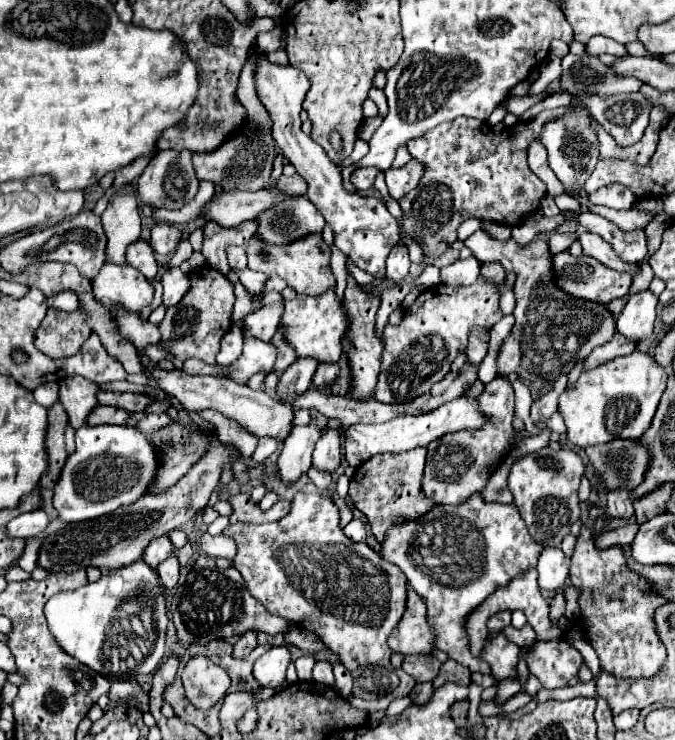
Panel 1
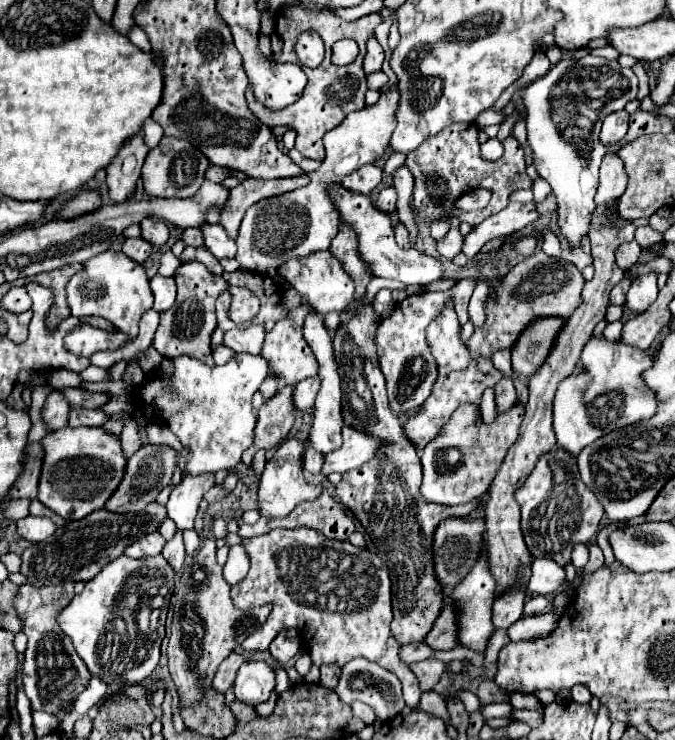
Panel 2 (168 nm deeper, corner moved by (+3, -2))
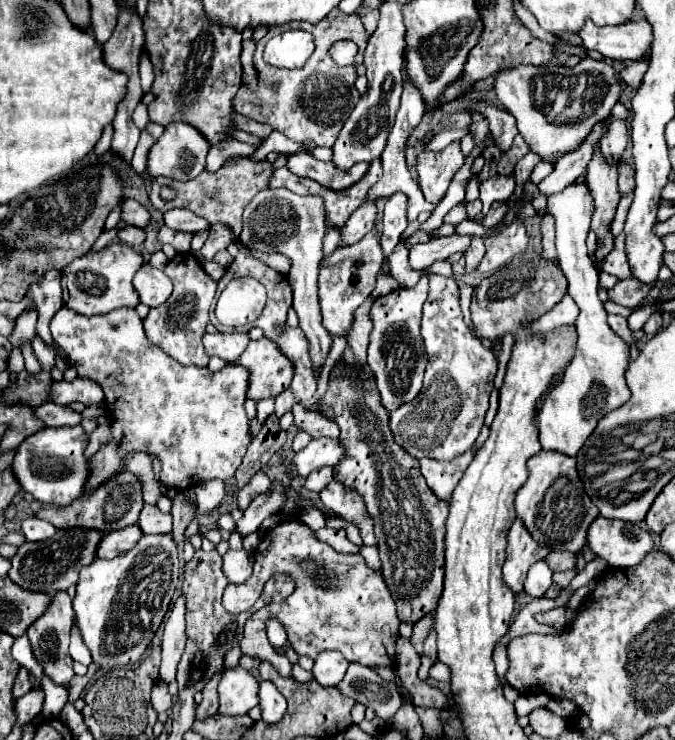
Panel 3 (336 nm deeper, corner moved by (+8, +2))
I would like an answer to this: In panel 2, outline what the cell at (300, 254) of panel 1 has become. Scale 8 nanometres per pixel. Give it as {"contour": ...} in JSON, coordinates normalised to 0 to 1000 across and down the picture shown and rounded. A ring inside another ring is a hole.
{"contour":[[[467,339],[458,347],[428,350],[413,358],[413,372],[455,407],[467,415],[470,423],[484,426],[487,420],[511,420],[523,404],[523,380],[505,364],[505,355],[487,339]]]}

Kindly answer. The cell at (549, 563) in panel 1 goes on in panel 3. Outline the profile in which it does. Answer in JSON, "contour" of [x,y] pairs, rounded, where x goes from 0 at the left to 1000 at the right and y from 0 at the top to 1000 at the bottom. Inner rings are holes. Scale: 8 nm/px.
{"contour":[[[806,758],[788,764],[785,772],[782,772],[782,780],[776,785],[776,799],[785,807],[806,807],[806,801],[812,799],[815,791],[818,791],[818,772],[815,772],[815,766]]]}

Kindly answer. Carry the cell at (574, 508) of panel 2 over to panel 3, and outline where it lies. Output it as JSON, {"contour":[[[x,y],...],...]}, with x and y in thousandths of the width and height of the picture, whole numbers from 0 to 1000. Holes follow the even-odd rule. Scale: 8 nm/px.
{"contour":[[[800,609],[782,623],[785,645],[776,661],[764,666],[764,693],[782,709],[788,726],[812,736],[818,745],[853,747],[865,739],[865,726],[871,709],[886,696],[883,682],[868,672],[862,650],[853,636],[853,620],[836,618],[830,612]]]}

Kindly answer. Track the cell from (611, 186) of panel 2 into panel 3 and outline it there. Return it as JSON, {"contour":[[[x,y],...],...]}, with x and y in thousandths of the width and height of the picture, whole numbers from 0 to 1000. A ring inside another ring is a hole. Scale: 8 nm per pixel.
{"contour":[[[904,155],[895,164],[901,164],[898,166],[901,172],[889,188],[889,199],[895,201],[895,212],[901,212],[901,220],[913,223],[930,193],[930,169],[927,169],[927,164],[921,164],[910,155]]]}

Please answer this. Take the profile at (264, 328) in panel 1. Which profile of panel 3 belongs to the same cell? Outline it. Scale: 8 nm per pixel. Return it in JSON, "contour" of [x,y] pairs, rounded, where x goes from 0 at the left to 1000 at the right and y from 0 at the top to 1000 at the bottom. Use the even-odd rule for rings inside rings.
{"contour":[[[305,450],[299,455],[302,464],[302,474],[308,482],[326,482],[335,491],[350,488],[350,482],[356,482],[359,472],[367,466],[367,453],[364,450]]]}

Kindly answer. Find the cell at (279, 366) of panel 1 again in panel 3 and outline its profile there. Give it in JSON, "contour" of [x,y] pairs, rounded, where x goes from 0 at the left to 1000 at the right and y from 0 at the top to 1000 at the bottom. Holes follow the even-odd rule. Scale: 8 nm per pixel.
{"contour":[[[385,542],[382,547],[379,547],[379,566],[382,566],[382,572],[388,574],[397,564],[400,564],[400,558],[406,558],[406,542]]]}

